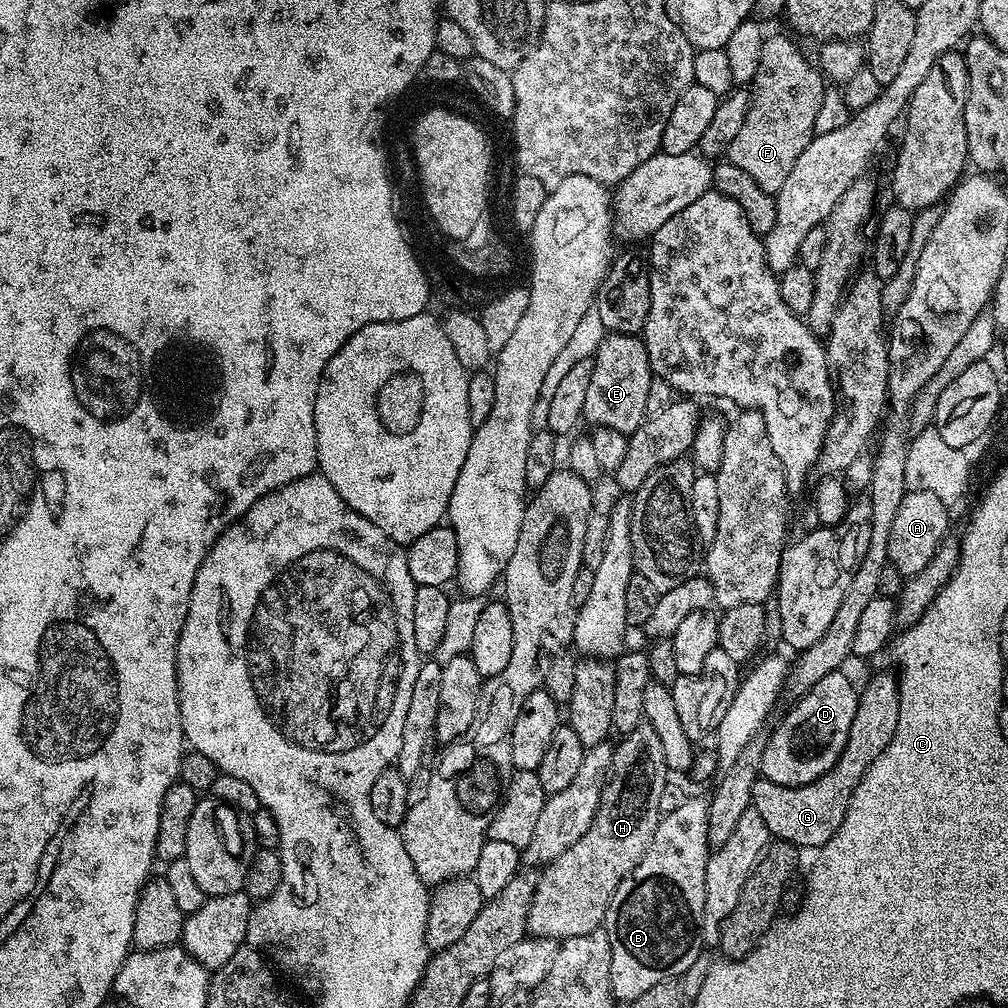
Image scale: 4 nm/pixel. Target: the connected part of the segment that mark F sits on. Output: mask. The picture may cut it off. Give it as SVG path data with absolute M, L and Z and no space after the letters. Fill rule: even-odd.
M765 35L758 70L750 85L749 108L738 134L727 147L727 163L746 170L762 190L776 193L794 170L798 154L812 140L814 118L818 118L825 91L826 80L819 67L804 57L803 50L790 37Z

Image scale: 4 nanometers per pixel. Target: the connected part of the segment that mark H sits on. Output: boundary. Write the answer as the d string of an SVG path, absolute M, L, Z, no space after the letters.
M641 722L634 730L625 733L624 740L612 750L612 766L608 780L604 784L604 793L596 811L590 830L574 842L558 858L554 858L539 873L540 881L534 890L534 902L528 915L528 932L534 936L545 936L557 942L563 942L578 934L590 934L605 923L608 907L618 890L618 886L627 876L632 875L638 862L646 854L654 838L654 830L660 825L660 803L662 790L670 783L670 773L666 766L666 754L662 754L662 741L658 738L654 726Z

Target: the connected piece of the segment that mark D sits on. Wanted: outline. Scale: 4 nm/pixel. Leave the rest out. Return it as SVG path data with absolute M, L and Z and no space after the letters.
M840 670L828 674L799 697L785 714L784 721L773 730L772 737L767 737L761 764L763 779L797 788L814 782L838 762L846 738L850 738L850 726L860 701L857 685L852 685L843 674Z

